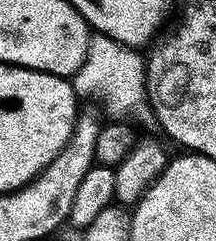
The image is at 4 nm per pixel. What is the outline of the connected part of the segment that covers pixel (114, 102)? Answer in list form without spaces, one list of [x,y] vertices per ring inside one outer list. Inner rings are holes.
[[[92,33],[87,45],[87,55],[81,68],[73,76],[76,95],[80,99],[92,98],[103,105],[102,113],[115,120],[123,120],[127,114],[144,109],[147,102],[147,63],[144,55],[134,46],[126,46],[113,36]]]

